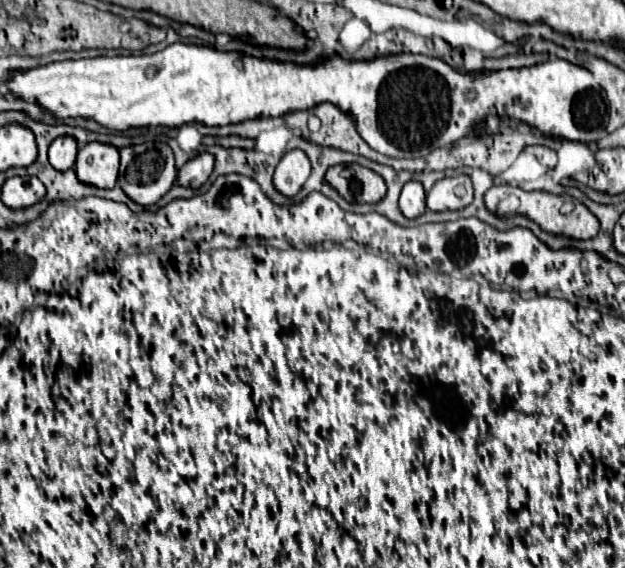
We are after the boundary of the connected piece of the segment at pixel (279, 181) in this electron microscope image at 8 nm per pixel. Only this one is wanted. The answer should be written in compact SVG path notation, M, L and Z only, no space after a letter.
M293 149L281 157L281 161L275 169L275 175L273 175L273 185L283 195L293 197L299 193L299 189L303 187L303 183L309 177L309 173L311 173L309 157L301 149Z

